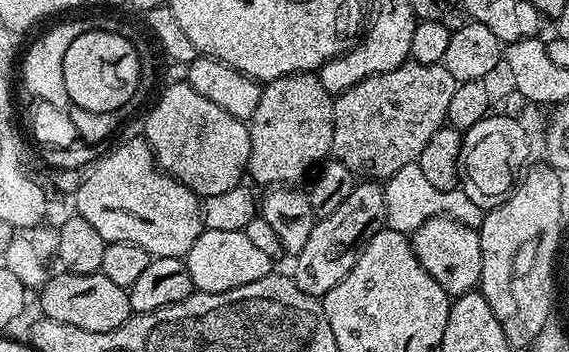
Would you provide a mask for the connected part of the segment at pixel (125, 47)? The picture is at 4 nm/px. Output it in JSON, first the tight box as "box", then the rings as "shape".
{"box":[63,29,140,113],"shape":[[[99,29],[79,35],[75,39],[75,43],[72,43],[71,47],[67,47],[67,55],[63,58],[63,83],[67,87],[67,95],[70,102],[83,111],[106,113],[123,107],[135,93],[136,87],[140,83],[140,75],[140,59],[137,57],[136,46],[123,35]]]}

